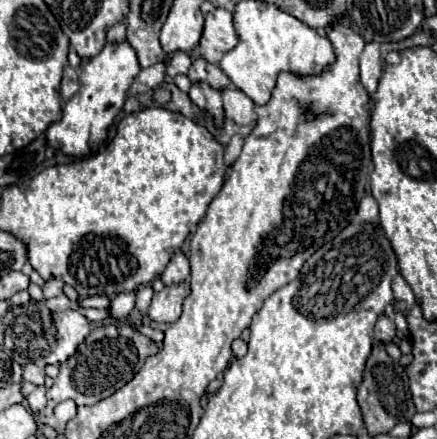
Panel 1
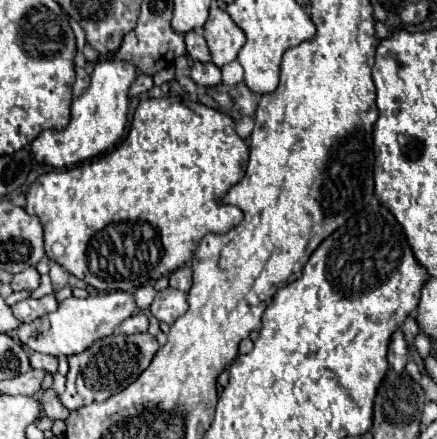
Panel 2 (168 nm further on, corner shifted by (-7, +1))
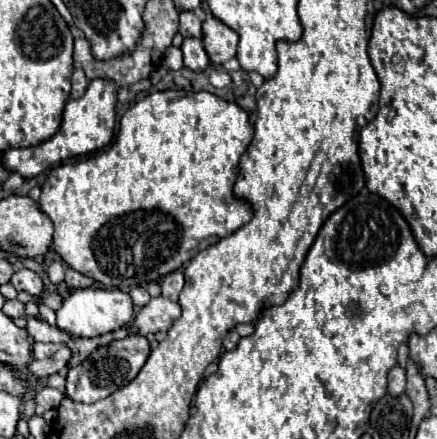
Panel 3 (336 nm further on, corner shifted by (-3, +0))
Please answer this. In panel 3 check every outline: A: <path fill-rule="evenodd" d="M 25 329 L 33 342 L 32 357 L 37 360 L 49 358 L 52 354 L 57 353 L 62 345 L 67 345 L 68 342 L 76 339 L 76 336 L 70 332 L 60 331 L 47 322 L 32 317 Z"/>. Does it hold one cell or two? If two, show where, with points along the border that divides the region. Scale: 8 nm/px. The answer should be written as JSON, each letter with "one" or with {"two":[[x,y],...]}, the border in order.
{"A":{"two":[[33,342],[60,342],[62,344]]}}

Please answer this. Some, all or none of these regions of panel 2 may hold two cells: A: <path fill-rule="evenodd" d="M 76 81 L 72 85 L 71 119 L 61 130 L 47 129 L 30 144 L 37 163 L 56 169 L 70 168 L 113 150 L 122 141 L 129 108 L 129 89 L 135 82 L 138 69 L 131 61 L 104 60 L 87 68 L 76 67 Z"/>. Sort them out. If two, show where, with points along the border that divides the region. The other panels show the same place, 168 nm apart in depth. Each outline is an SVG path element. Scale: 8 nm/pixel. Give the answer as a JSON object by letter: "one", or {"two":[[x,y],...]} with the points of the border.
{"A":{"two":[[90,71],[88,87],[73,99]]}}

